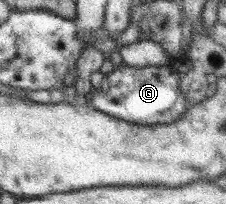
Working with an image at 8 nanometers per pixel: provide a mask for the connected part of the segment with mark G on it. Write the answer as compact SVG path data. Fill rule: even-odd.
M119 64L111 73L103 76L99 90L91 94L89 106L131 124L171 124L188 107L185 97L179 93L181 73L181 68L173 64L143 68Z

